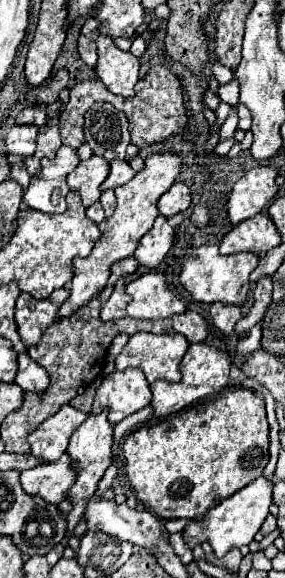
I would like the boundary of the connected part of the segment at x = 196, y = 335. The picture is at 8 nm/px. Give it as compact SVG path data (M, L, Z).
M185 311L181 315L171 317L173 321L173 331L181 333L189 343L201 343L207 337L207 321L195 313L195 311Z

